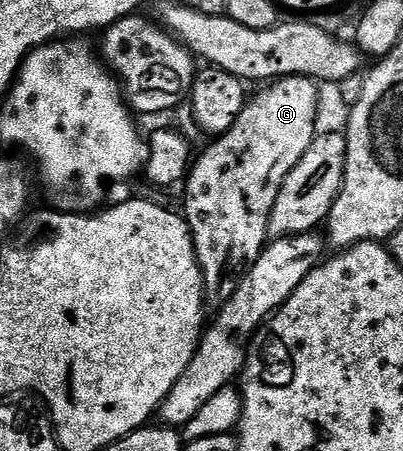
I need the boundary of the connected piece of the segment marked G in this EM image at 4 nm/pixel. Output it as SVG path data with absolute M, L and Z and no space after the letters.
M277 78L270 84L264 85L259 95L252 97L248 101L247 107L241 112L241 116L237 116L237 120L233 124L233 128L229 128L229 132L218 135L214 139L215 142L203 155L194 159L193 165L185 179L185 187L187 186L187 195L183 198L182 213L187 219L187 226L191 229L193 236L193 244L197 252L197 260L199 267L203 273L203 297L208 307L212 306L212 311L218 312L224 304L229 300L229 296L233 296L233 292L238 288L240 282L246 276L251 265L258 260L260 254L263 253L264 246L269 241L267 233L267 225L271 219L273 212L273 204L277 200L277 192L281 192L281 184L285 180L285 176L289 176L289 172L293 172L293 168L297 164L297 160L301 160L301 156L305 156L305 152L309 148L309 144L316 138L317 129L315 130L315 117L319 114L319 90L313 78Z

